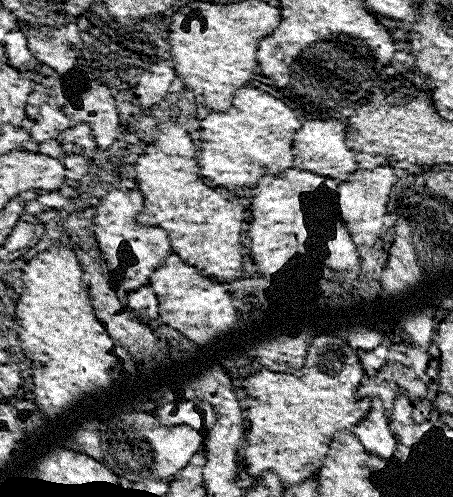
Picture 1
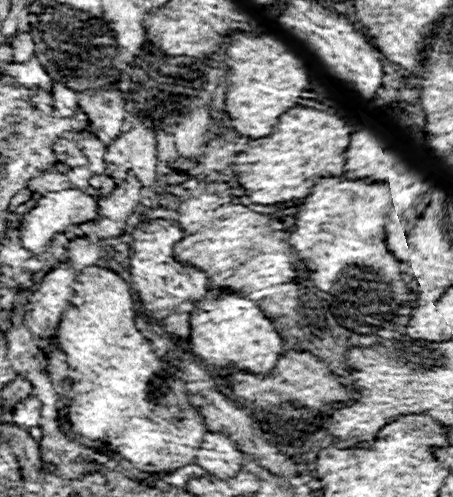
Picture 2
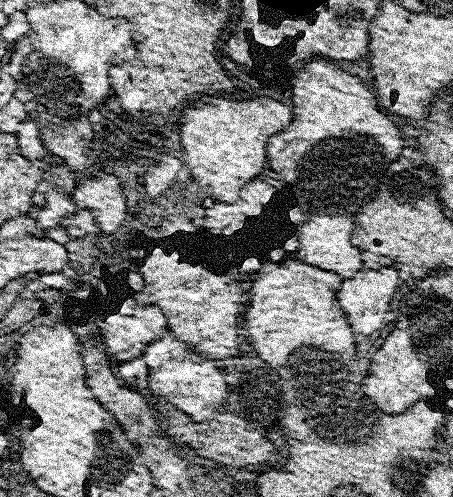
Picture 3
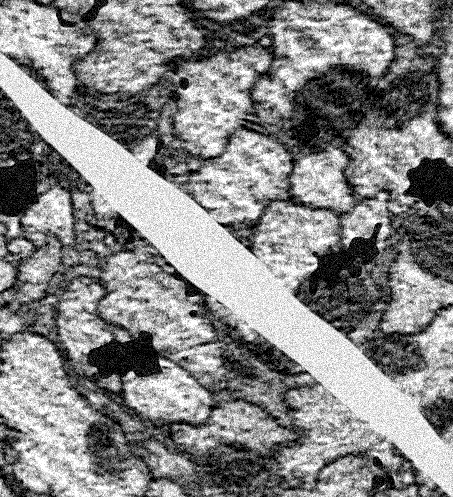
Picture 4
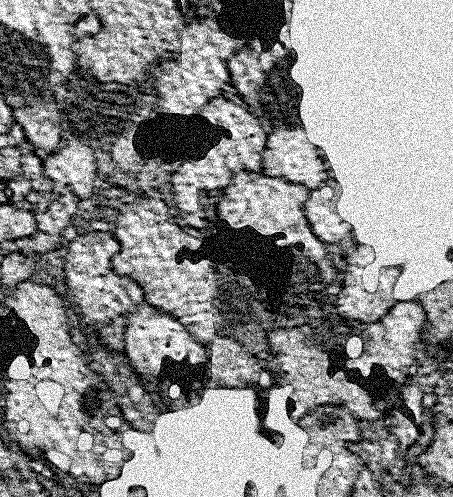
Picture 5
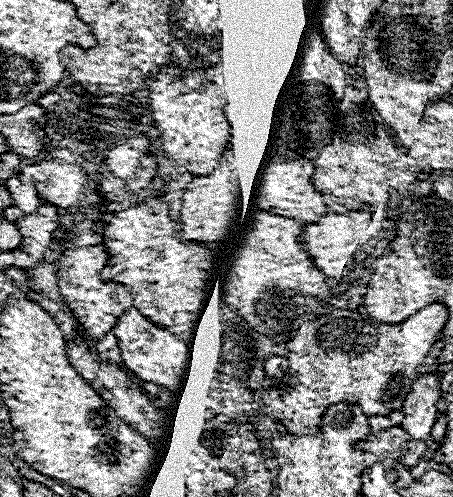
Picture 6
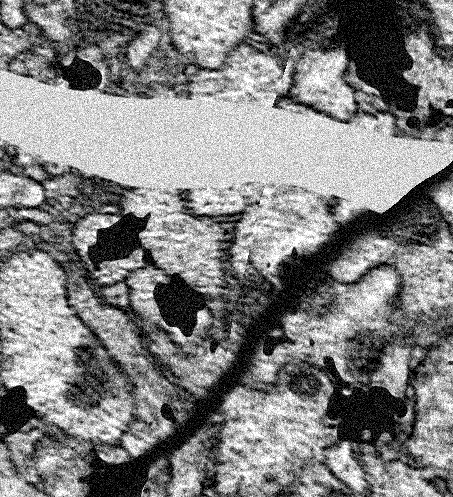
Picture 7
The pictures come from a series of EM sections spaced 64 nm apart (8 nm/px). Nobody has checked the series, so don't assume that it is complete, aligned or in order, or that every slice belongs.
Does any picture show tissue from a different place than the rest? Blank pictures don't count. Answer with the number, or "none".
none

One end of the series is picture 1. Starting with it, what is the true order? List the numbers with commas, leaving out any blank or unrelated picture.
1, 3, 7, 6, 5, 2, 4

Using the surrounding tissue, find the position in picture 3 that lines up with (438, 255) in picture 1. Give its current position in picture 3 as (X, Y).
(432, 341)

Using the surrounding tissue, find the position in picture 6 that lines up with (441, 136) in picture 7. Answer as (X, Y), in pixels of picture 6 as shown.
(434, 186)

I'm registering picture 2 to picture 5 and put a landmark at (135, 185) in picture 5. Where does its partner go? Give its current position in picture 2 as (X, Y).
(197, 169)

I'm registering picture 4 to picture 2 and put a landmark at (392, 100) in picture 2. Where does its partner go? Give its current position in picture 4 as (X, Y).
(406, 71)

